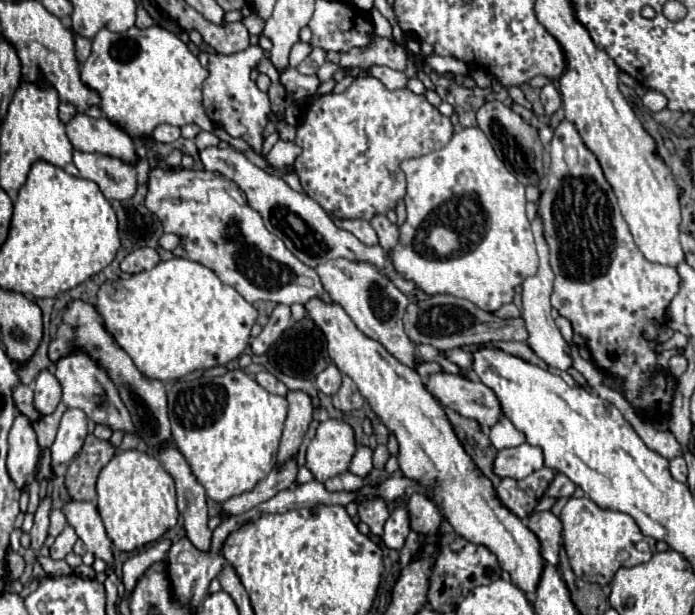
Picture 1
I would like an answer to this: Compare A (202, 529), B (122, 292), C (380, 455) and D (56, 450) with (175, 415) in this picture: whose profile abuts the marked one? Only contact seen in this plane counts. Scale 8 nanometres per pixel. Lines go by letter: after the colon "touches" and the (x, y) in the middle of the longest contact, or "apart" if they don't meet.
A: touches (190, 469)
B: touches (185, 375)
C: apart
D: apart

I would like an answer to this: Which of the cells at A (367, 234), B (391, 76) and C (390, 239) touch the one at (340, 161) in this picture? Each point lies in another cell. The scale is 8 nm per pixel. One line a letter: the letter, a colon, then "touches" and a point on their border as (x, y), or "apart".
A: touches (351, 218)
B: touches (384, 84)
C: touches (377, 214)

